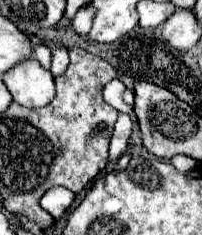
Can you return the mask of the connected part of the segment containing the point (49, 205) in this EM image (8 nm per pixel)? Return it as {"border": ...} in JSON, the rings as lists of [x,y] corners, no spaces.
{"border":[[[51,187],[43,197],[41,197],[41,207],[53,215],[53,219],[59,219],[69,205],[73,203],[75,193],[65,189],[65,187]]]}

